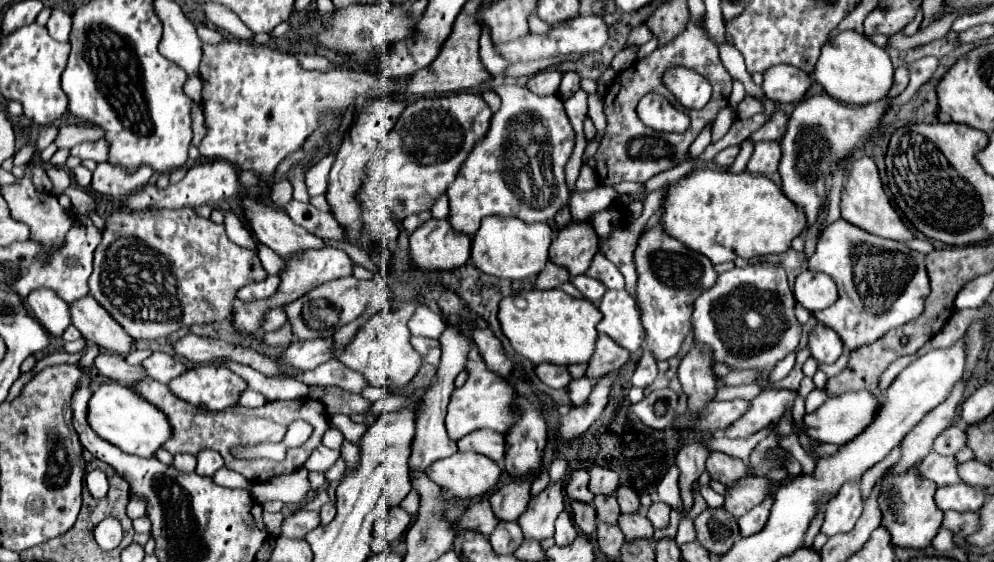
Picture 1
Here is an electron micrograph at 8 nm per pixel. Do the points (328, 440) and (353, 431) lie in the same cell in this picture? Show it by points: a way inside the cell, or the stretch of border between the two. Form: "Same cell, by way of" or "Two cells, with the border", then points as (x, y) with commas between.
Two cells, with the border (330, 426), (334, 427), (335, 429), (338, 429), (344, 435), (345, 439)

